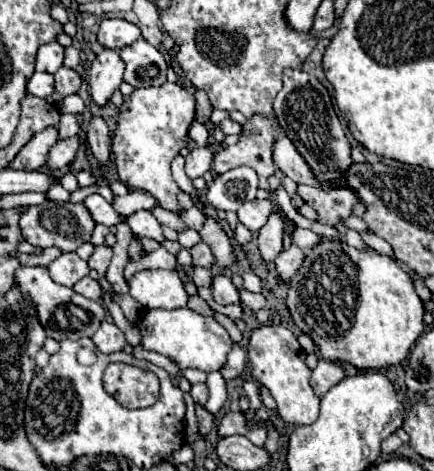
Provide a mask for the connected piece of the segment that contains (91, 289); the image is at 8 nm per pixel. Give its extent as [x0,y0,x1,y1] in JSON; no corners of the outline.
[74,276,102,300]

